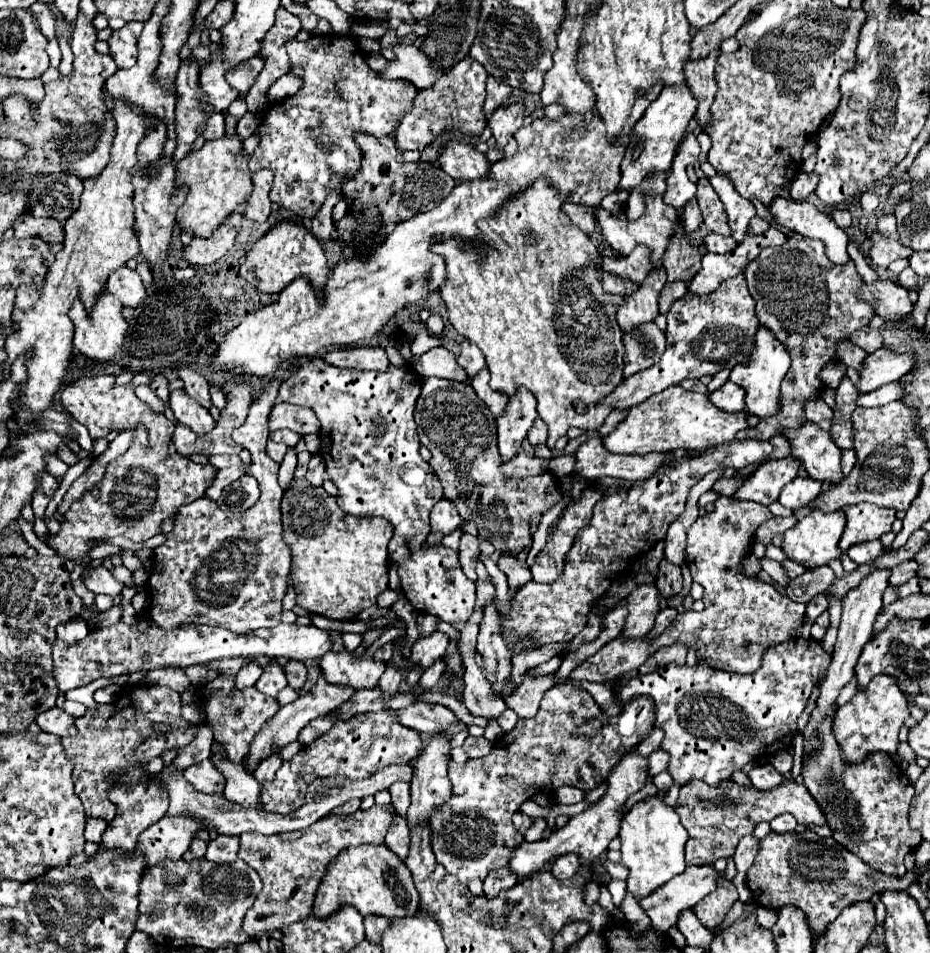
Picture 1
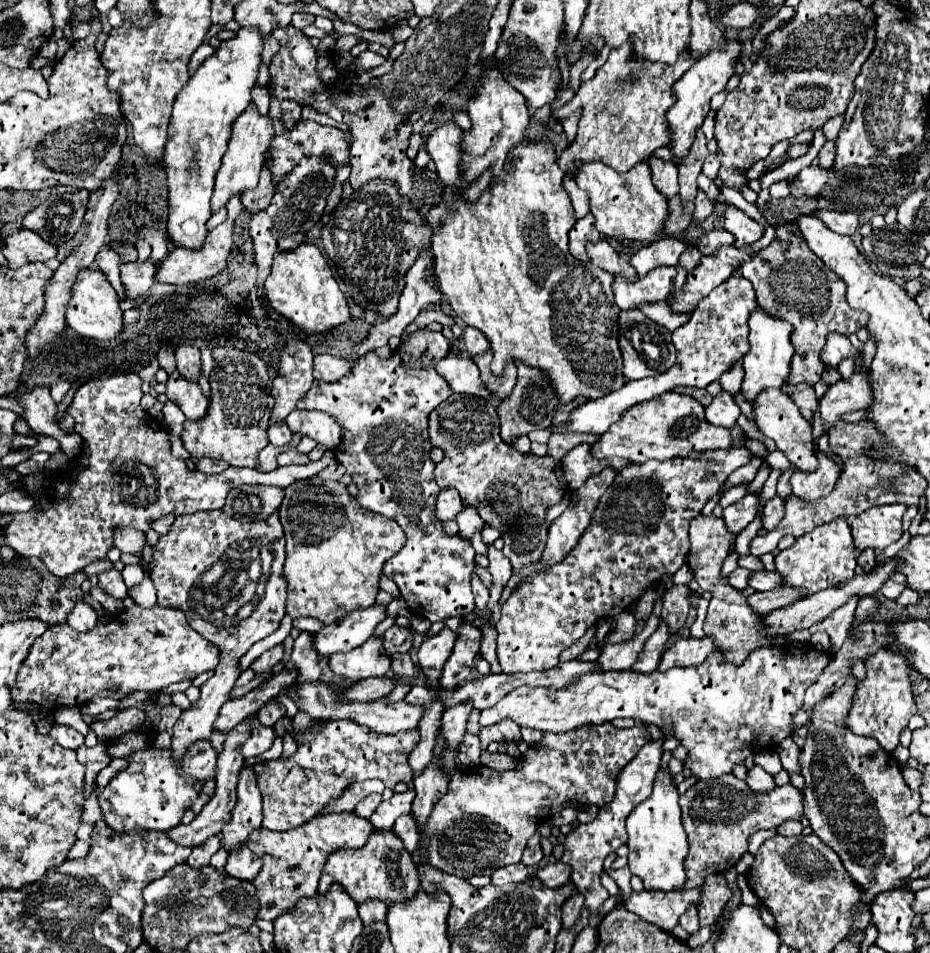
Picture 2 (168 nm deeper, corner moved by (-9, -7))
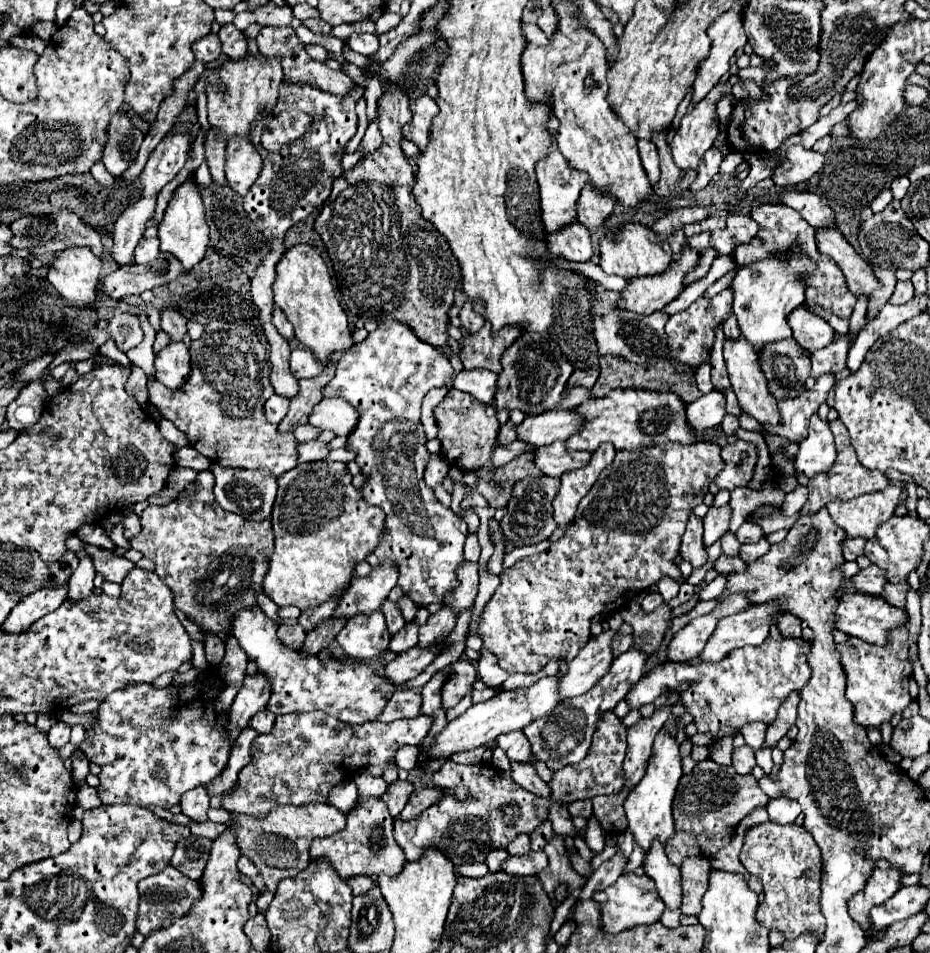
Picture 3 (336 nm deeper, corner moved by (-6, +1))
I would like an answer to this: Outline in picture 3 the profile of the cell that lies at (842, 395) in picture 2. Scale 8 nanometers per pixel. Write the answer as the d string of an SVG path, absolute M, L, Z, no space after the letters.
M823 374L823 376L817 378L813 390L805 390L805 392L801 392L801 396L797 396L797 398L779 402L779 410L781 410L783 426L779 426L779 428L769 428L769 426L765 426L765 428L769 430L769 434L783 436L783 438L787 438L789 442L797 442L797 444L799 444L801 440L805 440L805 436L807 436L807 428L809 428L809 418L817 412L819 404L827 402L827 394L829 394L829 390L835 386L835 382L837 382L837 380L835 380L835 374Z

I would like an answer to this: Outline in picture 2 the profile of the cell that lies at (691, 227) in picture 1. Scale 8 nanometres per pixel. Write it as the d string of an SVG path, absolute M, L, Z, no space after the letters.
M698 192L694 204L696 204L696 210L694 210L694 218L696 218L696 220L706 220L706 218L712 214L712 210L714 210L712 200L708 200L704 192Z

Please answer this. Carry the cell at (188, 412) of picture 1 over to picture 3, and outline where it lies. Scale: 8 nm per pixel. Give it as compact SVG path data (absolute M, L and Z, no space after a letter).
M169 344L159 352L155 358L155 370L157 370L157 380L171 388L179 390L183 384L189 380L191 374L191 358L189 350L185 344Z

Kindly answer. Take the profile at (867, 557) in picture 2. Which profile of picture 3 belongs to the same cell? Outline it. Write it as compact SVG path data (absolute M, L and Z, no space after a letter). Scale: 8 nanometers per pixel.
M849 538L843 544L843 556L845 556L845 560L857 560L857 556L863 554L865 542L867 542L865 538Z

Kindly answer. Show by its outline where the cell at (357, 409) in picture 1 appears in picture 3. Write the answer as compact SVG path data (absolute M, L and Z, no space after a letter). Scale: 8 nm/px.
M393 320L381 322L375 332L371 332L361 344L355 344L337 364L333 380L323 388L323 398L345 398L359 412L359 422L355 430L347 436L347 450L355 452L355 462L365 476L361 494L367 504L379 506L387 512L385 524L385 544L377 548L375 556L383 562L389 560L399 572L397 586L403 594L409 596L415 606L427 606L433 602L443 602L447 592L453 592L459 586L457 568L465 562L463 544L467 540L467 524L455 516L449 508L443 508L435 498L433 490L425 484L423 474L429 462L427 436L421 424L421 402L431 388L443 388L453 376L453 366L449 358L429 342L415 336L409 324Z

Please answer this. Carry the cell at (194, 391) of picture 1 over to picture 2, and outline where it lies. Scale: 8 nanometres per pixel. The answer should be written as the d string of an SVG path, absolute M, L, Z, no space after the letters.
M180 344L176 348L176 366L178 372L188 380L198 380L200 372L200 350L190 344Z

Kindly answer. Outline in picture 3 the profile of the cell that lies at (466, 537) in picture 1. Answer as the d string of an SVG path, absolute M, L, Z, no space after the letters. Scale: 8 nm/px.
M481 648L481 658L479 658L479 662L477 662L477 672L479 672L479 678L481 678L487 686L491 686L491 688L501 686L501 684L507 680L507 676L509 676L509 674L499 666L497 656L491 654L491 652L487 652L485 648Z

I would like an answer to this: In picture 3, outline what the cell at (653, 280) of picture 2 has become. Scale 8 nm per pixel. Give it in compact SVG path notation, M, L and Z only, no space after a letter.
M625 224L621 226L615 236L605 236L601 240L601 262L605 274L617 274L625 280L633 280L639 276L657 276L663 274L671 264L671 248L669 244L657 244L653 240L653 232L639 224Z

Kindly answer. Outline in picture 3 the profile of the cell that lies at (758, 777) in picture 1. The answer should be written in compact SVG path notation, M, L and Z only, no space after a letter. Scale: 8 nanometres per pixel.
M741 746L733 750L733 766L737 774L751 774L751 770L757 766L755 762L755 752L749 746Z

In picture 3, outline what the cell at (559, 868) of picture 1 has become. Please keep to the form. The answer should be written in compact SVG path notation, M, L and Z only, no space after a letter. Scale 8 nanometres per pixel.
M529 852L525 856L511 856L509 860L505 860L501 870L511 872L515 876L535 876L547 866L549 866L549 860L545 852Z

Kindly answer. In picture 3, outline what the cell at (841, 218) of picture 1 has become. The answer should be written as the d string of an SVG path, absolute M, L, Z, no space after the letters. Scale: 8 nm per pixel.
M787 192L781 198L781 202L795 208L803 216L803 220L807 220L813 228L835 226L835 212L817 194L811 194L811 192Z

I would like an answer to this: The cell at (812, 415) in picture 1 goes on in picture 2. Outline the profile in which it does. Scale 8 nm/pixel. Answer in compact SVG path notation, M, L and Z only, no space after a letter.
M784 380L784 388L782 388L792 402L800 408L800 414L806 420L812 420L816 408L818 408L818 398L814 394L814 388L810 384L788 384L788 380Z

